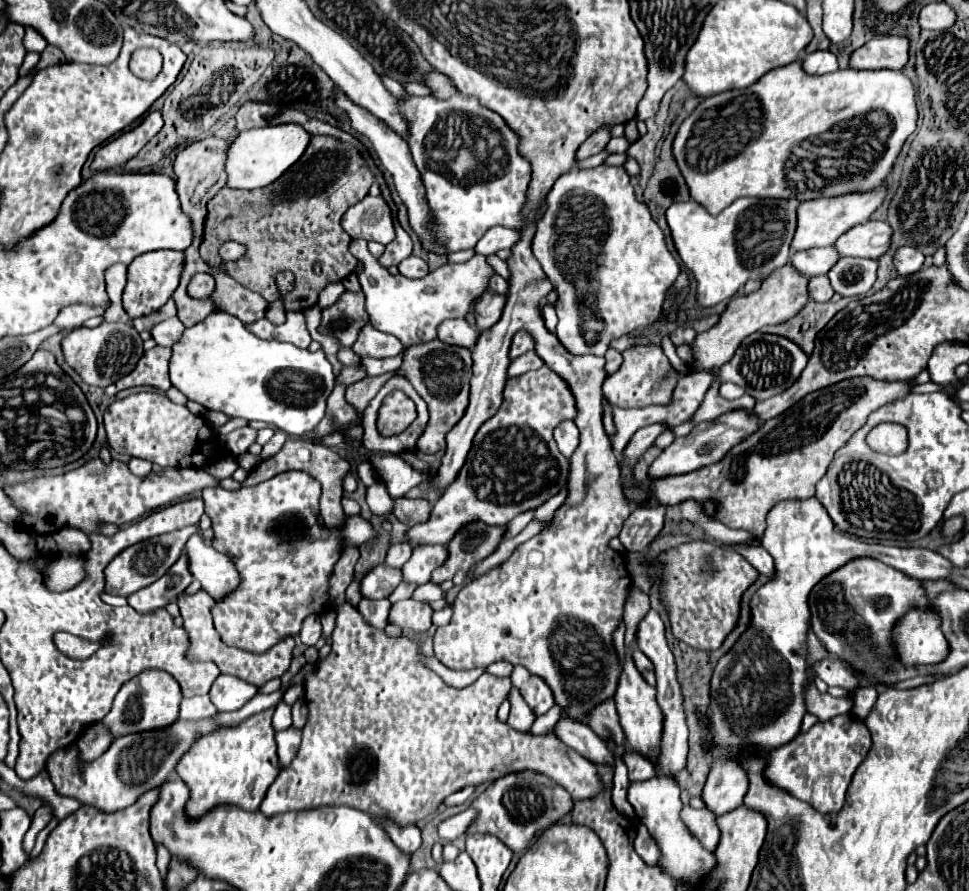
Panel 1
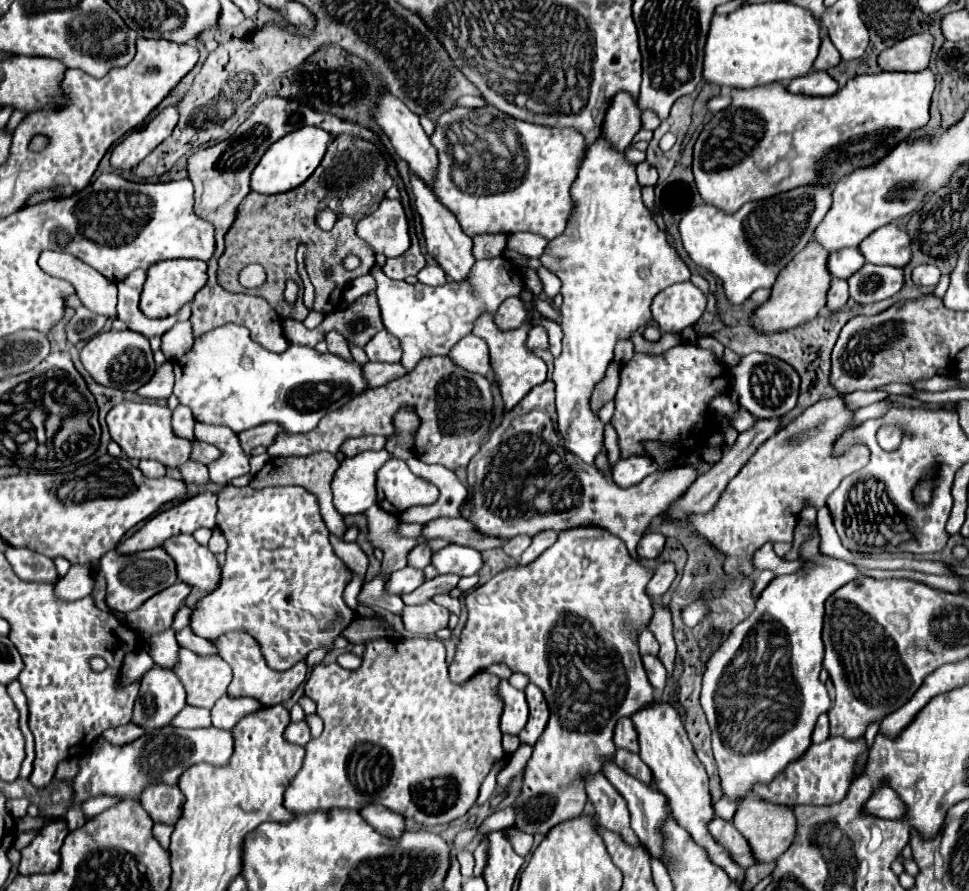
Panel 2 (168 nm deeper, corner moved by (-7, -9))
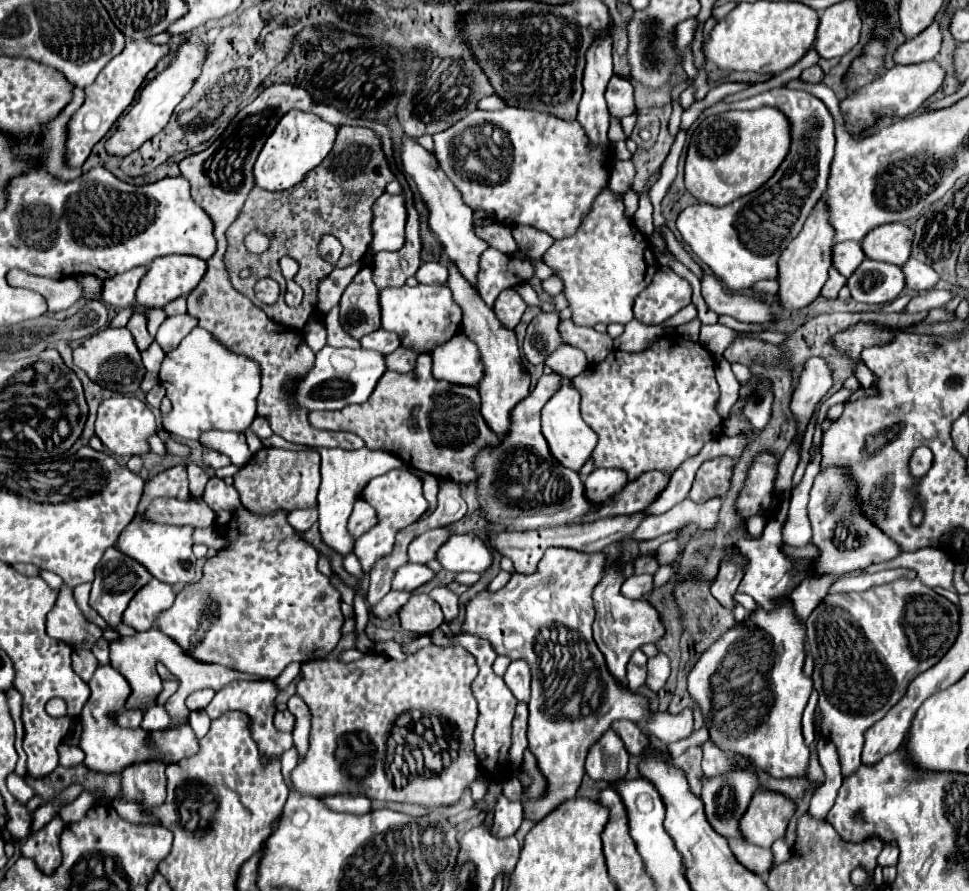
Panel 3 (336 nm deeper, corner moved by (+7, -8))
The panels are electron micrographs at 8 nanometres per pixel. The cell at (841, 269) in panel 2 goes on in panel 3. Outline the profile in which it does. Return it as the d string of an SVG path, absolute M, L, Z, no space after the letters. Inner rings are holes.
M842 242L832 248L832 266L846 278L852 274L854 268L860 266L862 260L864 254L860 242Z

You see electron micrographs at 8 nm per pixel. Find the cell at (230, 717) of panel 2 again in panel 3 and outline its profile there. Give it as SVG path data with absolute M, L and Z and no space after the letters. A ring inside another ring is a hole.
M196 710L196 712L190 712L190 726L192 726L192 730L198 734L198 738L202 738L202 736L206 736L208 734L208 730L210 730L210 718L208 718L208 714L204 712L204 710Z

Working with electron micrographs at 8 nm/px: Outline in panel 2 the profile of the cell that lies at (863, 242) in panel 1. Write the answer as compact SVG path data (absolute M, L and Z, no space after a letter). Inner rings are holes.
M890 223L876 229L868 239L864 239L860 243L860 251L868 263L906 267L912 259L910 245L910 235L902 227Z

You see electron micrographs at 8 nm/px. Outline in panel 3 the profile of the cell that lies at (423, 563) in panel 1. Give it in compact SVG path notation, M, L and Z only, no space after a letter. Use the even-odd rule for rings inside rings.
M454 534L440 546L436 560L448 572L484 572L492 564L492 552L480 536Z

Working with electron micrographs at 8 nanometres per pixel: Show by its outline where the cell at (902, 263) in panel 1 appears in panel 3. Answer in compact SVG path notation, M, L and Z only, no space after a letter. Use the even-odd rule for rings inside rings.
M910 258L904 266L902 266L904 278L906 278L906 288L914 290L914 292L922 292L922 290L930 290L936 286L938 282L938 274L924 262L918 262L914 258Z

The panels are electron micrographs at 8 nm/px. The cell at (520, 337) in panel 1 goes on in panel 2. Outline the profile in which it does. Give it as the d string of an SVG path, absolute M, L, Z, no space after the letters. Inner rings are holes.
M534 325L528 335L528 347L534 349L548 349L548 333L542 325Z

